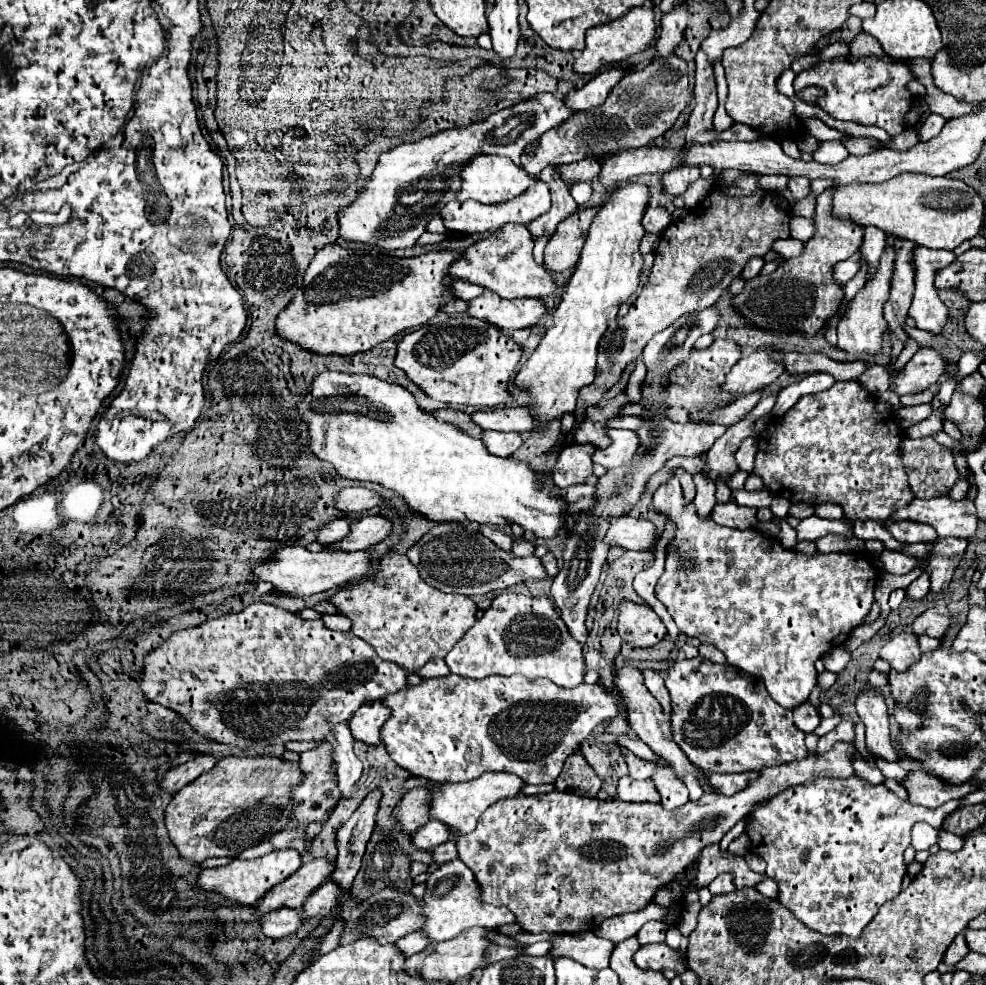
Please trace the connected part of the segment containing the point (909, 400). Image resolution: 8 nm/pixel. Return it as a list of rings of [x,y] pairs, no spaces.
[[[936,382],[929,389],[918,394],[904,395],[900,397],[900,402],[903,407],[917,406],[923,403],[930,403],[932,396],[936,393],[936,390],[940,385]]]

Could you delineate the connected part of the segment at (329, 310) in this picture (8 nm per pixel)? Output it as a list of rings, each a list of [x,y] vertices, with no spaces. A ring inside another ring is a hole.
[[[327,245],[321,249],[303,275],[303,289],[289,301],[289,305],[275,319],[275,333],[299,345],[301,349],[317,355],[355,355],[373,349],[377,343],[383,343],[407,329],[427,323],[437,315],[439,307],[449,301],[445,287],[445,271],[449,263],[459,253],[453,251],[429,251],[421,257],[397,259],[383,253],[377,253],[377,247],[359,247],[359,249],[341,249],[337,245]]]

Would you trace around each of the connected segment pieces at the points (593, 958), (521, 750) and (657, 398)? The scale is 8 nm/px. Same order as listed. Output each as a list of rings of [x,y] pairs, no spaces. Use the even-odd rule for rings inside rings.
[[[581,931],[573,935],[555,935],[551,939],[551,957],[569,957],[589,969],[609,967],[609,957],[613,953],[613,943],[597,937],[593,931]]]
[[[445,675],[423,679],[423,683],[415,687],[405,687],[397,693],[385,695],[383,705],[391,709],[391,715],[381,729],[381,739],[391,759],[413,777],[423,777],[431,783],[471,781],[485,771],[513,773],[529,785],[555,783],[565,759],[579,749],[581,741],[599,723],[625,711],[625,707],[621,707],[621,699],[607,693],[599,683],[581,683],[573,689],[563,689],[549,679],[529,681],[523,675],[491,675],[483,679]]]
[[[709,307],[705,311],[693,313],[693,315],[685,315],[685,319],[679,319],[677,323],[673,323],[671,327],[667,327],[665,331],[657,333],[643,349],[643,363],[647,367],[647,379],[645,379],[645,387],[643,387],[643,397],[641,397],[641,407],[643,413],[639,415],[643,419],[643,425],[637,429],[637,437],[639,437],[639,447],[637,453],[633,457],[631,463],[621,465],[621,467],[611,467],[605,471],[605,475],[599,477],[597,485],[595,485],[595,505],[579,511],[573,515],[573,527],[569,529],[567,535],[567,543],[563,549],[563,567],[557,573],[557,577],[553,579],[551,585],[551,595],[561,611],[561,619],[565,621],[569,635],[579,641],[581,645],[585,645],[587,639],[587,629],[585,629],[585,617],[587,617],[587,607],[589,607],[589,599],[595,591],[595,585],[599,581],[601,569],[607,561],[607,553],[609,553],[609,545],[603,543],[603,537],[609,529],[609,519],[611,517],[623,517],[627,515],[641,499],[641,495],[645,493],[647,481],[653,473],[657,473],[671,457],[675,455],[683,455],[683,457],[699,457],[703,453],[707,453],[711,449],[711,445],[727,431],[727,427],[723,425],[693,425],[693,423],[675,423],[671,419],[667,419],[667,401],[663,401],[665,395],[665,387],[669,387],[669,375],[681,365],[685,363],[685,359],[689,357],[693,343],[705,335],[711,333],[715,329],[719,321],[719,313],[715,307]]]

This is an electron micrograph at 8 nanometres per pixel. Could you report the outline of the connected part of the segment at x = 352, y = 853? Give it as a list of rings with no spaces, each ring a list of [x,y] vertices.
[[[371,791],[359,809],[343,823],[337,831],[337,861],[331,873],[331,881],[345,893],[349,893],[351,883],[361,867],[361,857],[365,853],[367,841],[373,831],[373,815],[377,813],[379,793]]]

